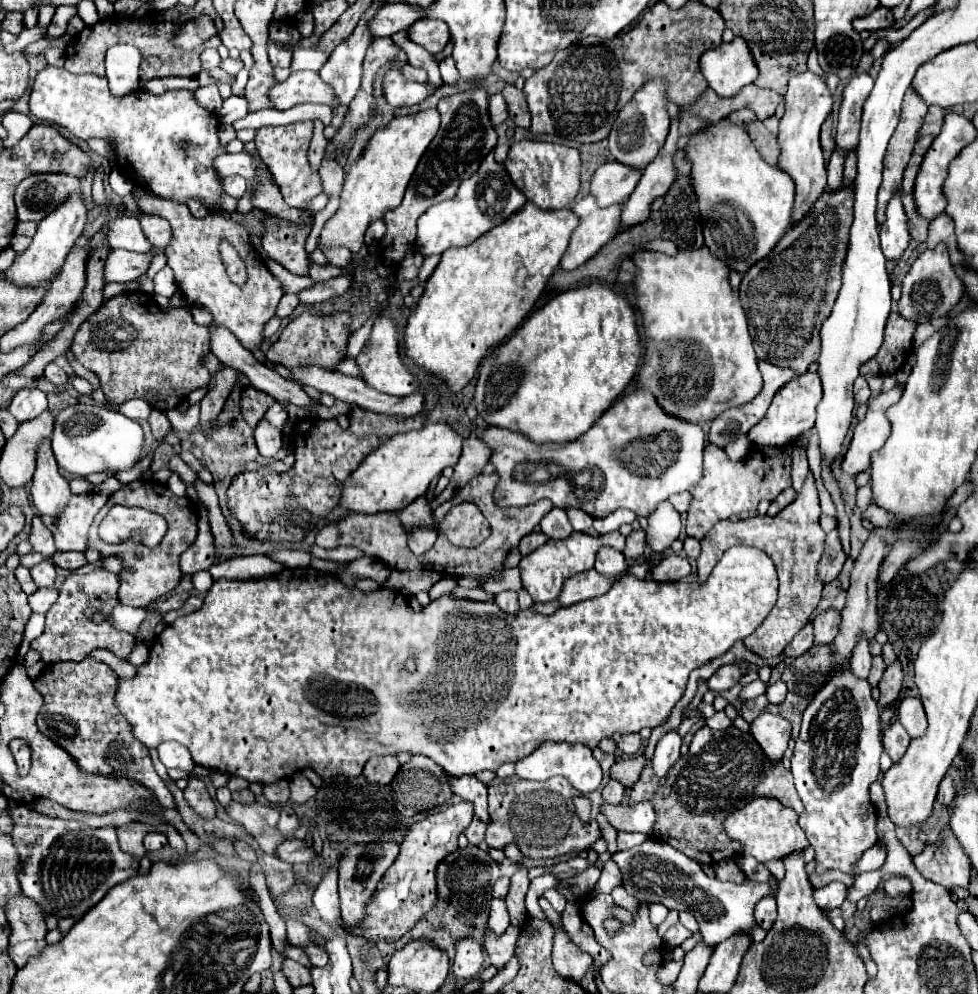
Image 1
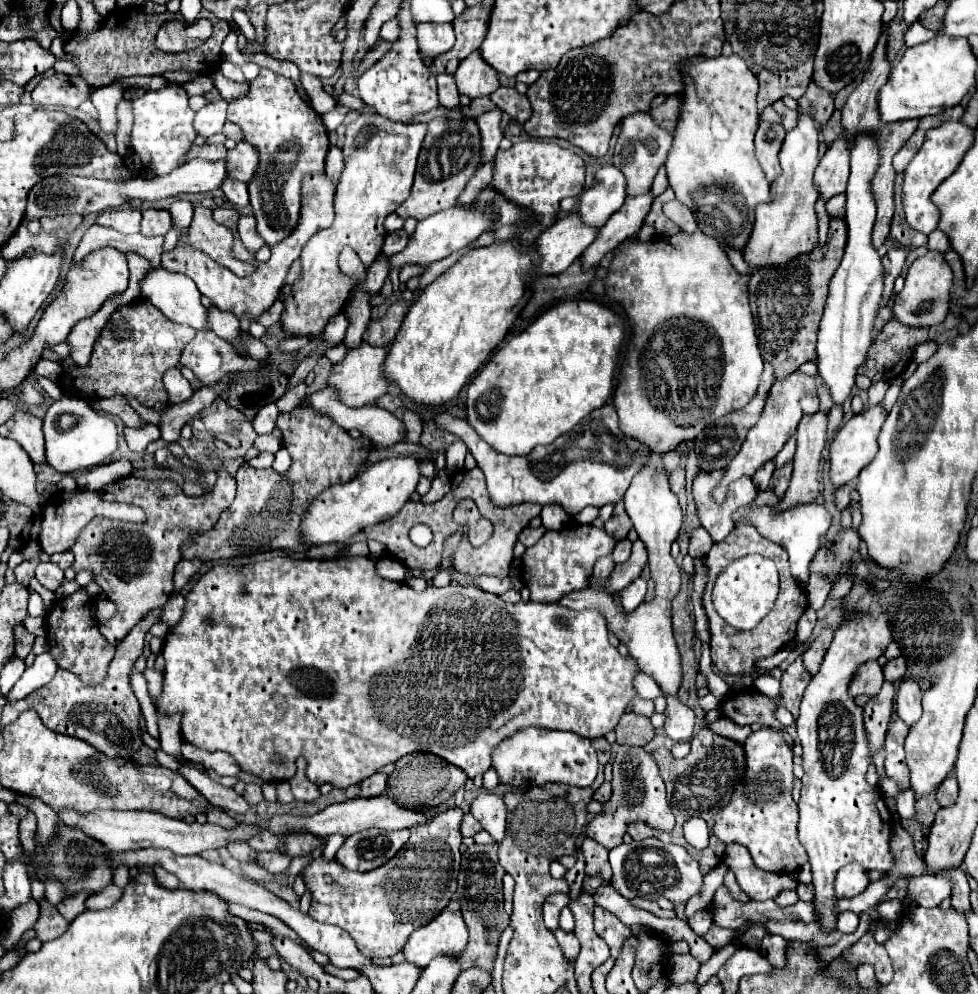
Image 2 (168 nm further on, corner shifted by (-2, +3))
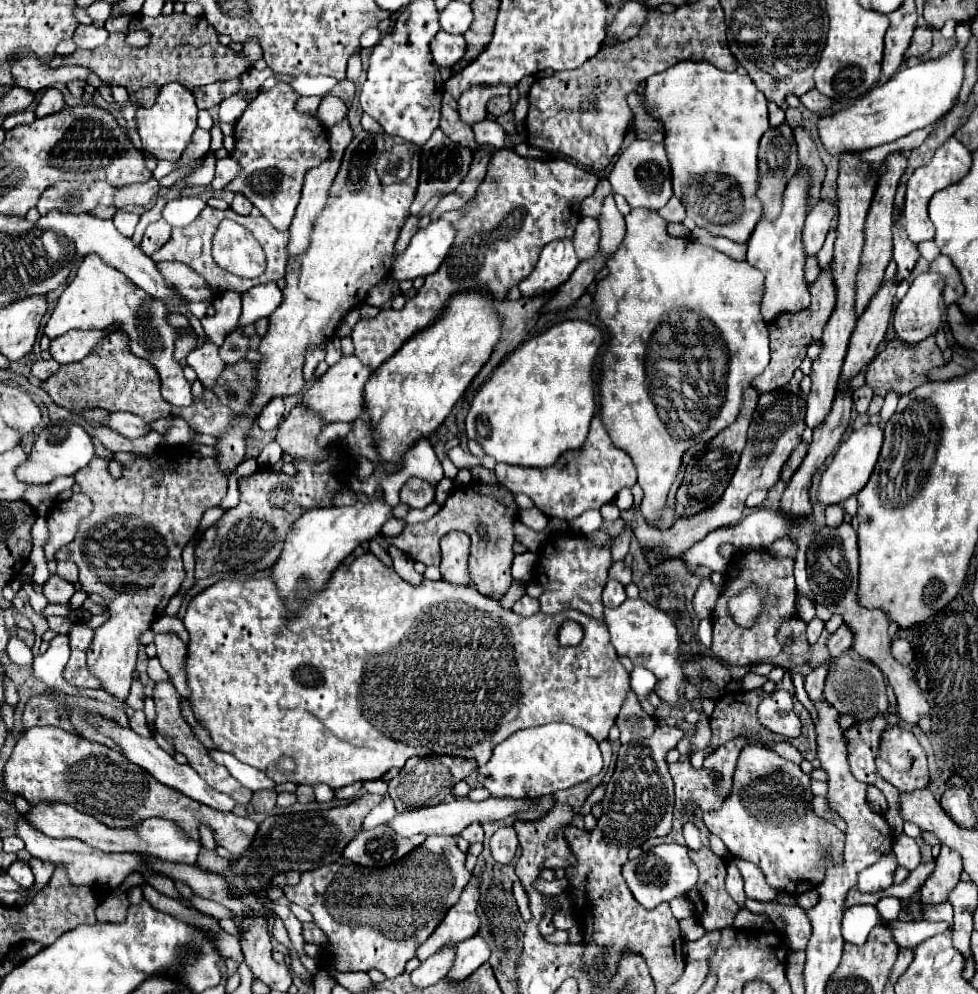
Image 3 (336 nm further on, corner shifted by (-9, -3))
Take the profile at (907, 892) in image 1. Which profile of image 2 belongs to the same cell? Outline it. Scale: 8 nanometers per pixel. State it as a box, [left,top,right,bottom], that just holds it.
[907,876,951,906]

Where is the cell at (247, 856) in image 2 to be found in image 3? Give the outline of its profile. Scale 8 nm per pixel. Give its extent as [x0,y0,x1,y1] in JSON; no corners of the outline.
[282,836,472,976]

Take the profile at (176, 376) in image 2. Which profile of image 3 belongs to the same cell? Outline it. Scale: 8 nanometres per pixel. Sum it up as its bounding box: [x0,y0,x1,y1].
[44,254,198,406]

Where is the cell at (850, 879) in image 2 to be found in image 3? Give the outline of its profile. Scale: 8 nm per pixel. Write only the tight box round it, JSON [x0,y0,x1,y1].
[858,852,896,892]

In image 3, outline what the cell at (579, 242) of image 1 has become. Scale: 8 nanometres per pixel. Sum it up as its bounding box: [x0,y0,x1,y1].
[518,240,578,296]

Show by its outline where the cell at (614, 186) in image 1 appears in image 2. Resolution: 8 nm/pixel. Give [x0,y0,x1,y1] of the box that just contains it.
[579,164,625,226]

